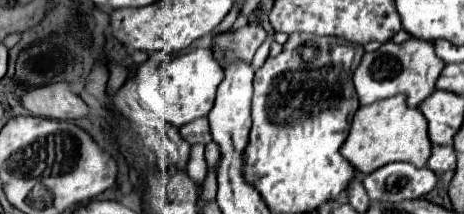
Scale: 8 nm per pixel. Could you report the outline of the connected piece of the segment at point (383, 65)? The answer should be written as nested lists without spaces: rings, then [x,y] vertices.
[[[408,39],[402,45],[384,43],[378,51],[366,53],[358,69],[354,71],[354,85],[360,97],[360,105],[370,105],[374,101],[404,93],[408,95],[408,107],[418,107],[436,89],[436,79],[444,69],[444,61],[436,55],[432,41]]]

